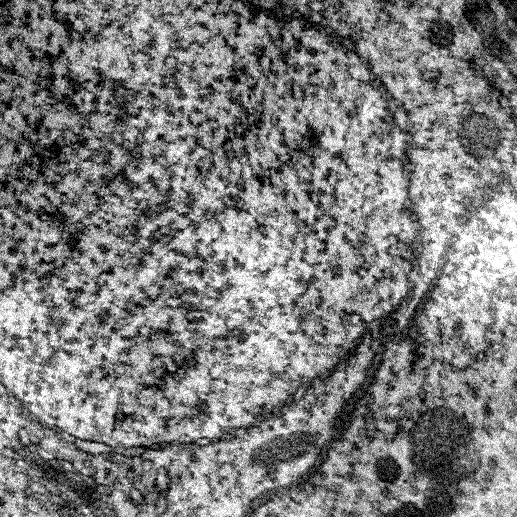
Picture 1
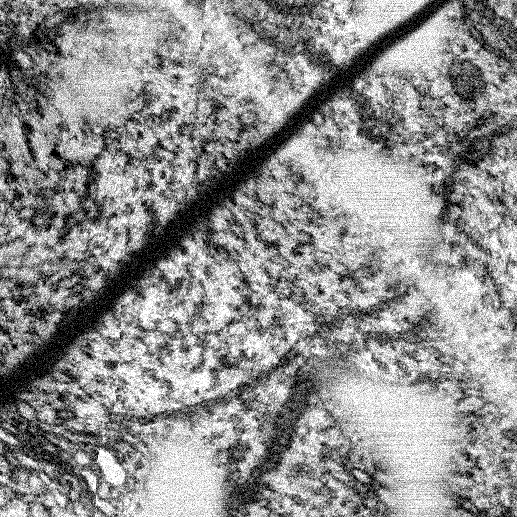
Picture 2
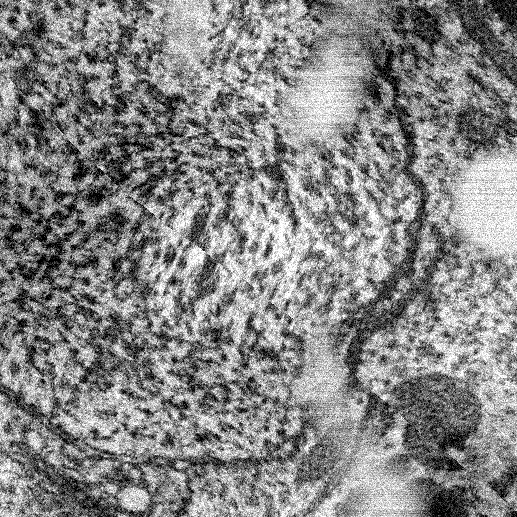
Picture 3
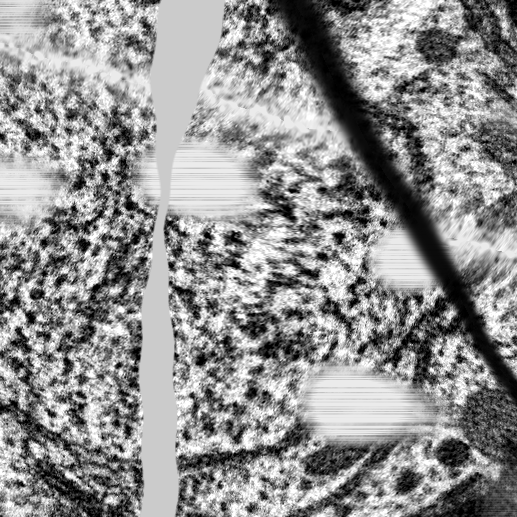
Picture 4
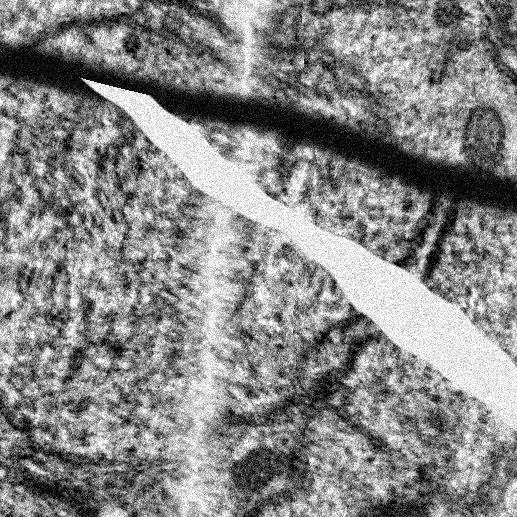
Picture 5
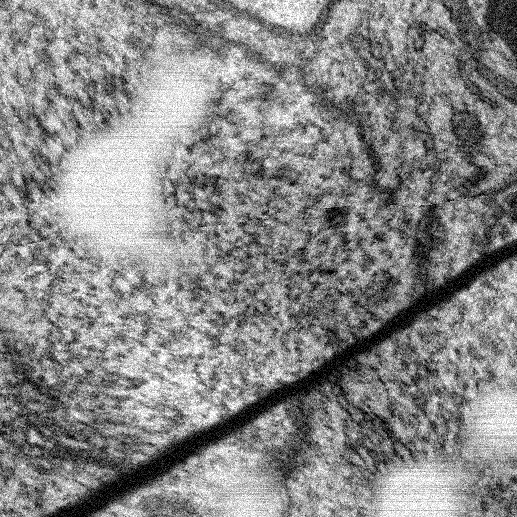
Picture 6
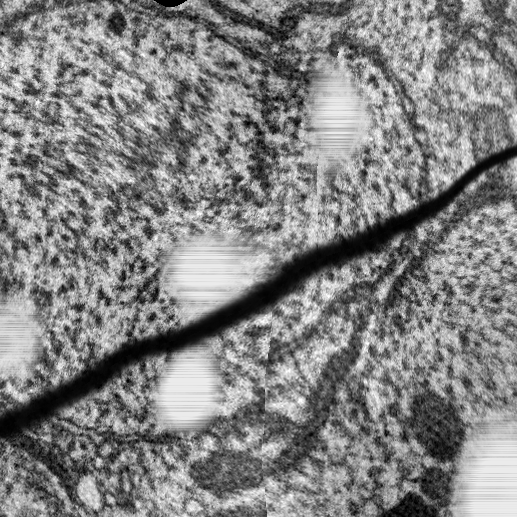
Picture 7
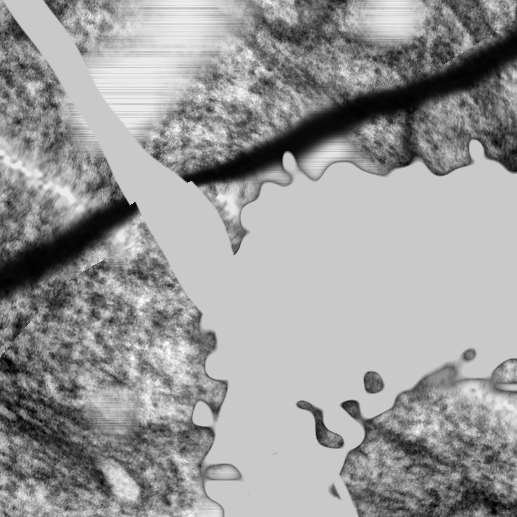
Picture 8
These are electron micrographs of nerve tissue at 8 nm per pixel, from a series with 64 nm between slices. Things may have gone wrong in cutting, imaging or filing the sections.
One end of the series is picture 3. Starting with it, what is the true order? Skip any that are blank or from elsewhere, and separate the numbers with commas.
3, 4, 1, 7, 5, 8, 2, 6

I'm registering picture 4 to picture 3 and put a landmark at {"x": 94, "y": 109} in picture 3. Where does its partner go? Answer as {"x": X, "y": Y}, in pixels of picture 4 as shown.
{"x": 97, "y": 117}

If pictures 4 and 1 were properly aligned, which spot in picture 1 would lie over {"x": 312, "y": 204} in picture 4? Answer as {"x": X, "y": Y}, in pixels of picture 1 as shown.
{"x": 258, "y": 219}

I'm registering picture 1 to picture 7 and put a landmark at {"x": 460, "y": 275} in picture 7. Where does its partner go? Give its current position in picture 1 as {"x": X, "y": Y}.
{"x": 480, "y": 289}

